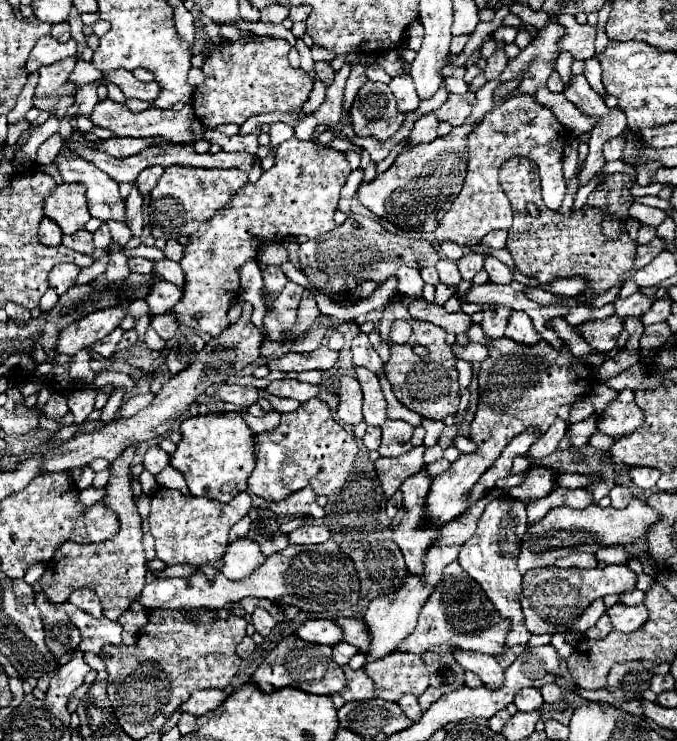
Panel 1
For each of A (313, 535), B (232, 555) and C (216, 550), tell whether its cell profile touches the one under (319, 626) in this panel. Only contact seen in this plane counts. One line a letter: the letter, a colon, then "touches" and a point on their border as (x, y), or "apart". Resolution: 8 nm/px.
A: apart
B: apart
C: apart

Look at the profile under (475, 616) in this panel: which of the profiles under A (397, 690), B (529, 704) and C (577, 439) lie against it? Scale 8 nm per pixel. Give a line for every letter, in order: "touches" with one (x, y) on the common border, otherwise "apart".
A: touches (408, 652)
B: apart
C: apart

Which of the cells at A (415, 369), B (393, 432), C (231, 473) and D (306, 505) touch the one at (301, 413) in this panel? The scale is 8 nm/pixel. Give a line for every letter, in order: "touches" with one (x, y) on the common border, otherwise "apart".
A: apart
B: apart
C: touches (255, 463)
D: touches (293, 493)

